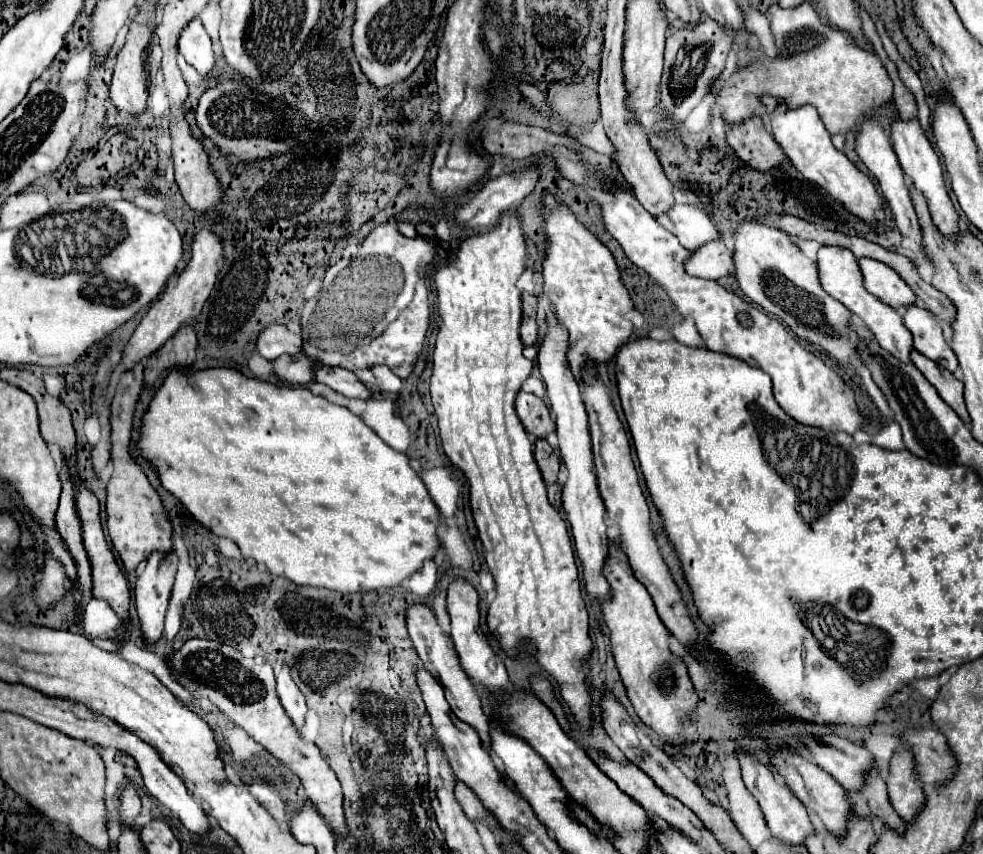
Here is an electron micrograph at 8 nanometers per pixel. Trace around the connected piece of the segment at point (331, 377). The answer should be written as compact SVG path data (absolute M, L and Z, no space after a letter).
M316 365L314 375L318 383L328 385L330 389L342 393L344 397L354 397L354 399L368 399L370 391L366 389L364 383L356 379L356 375L348 369L342 367L328 367L328 365Z

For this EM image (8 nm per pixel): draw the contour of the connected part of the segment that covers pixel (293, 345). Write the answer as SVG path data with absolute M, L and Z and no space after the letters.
M270 325L260 333L256 349L264 359L274 361L280 355L298 355L302 351L302 339L290 333L284 325Z

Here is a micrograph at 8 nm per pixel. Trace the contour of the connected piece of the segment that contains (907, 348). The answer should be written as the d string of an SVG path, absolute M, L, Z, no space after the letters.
M820 247L818 269L820 269L820 283L822 283L824 291L830 293L832 297L836 297L840 303L848 305L848 309L852 309L854 315L858 315L868 325L868 329L874 333L874 337L878 339L882 349L892 353L902 363L912 363L910 361L910 351L914 349L912 333L906 329L902 315L898 315L896 309L884 305L880 299L876 299L872 293L868 293L864 289L858 259L844 247Z

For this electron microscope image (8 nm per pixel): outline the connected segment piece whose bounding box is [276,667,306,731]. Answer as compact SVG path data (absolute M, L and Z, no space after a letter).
M282 667L278 671L276 679L278 679L276 691L278 691L280 703L282 703L284 711L286 711L286 715L290 717L290 721L294 723L294 727L298 731L302 731L302 727L306 723L306 701L304 701L304 695L296 687L296 683L292 681L292 677L288 673L288 667Z

